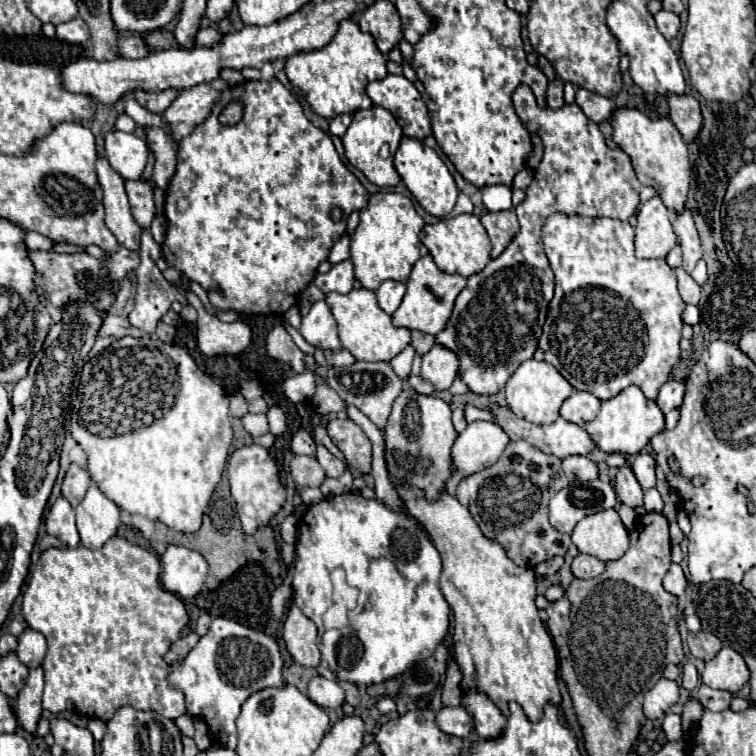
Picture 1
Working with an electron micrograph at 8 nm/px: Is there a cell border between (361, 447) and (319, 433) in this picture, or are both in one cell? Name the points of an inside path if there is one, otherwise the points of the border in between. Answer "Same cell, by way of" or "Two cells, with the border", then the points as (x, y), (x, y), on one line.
Two cells, with the border (325, 425), (329, 438), (333, 440), (333, 444), (345, 455), (349, 468)

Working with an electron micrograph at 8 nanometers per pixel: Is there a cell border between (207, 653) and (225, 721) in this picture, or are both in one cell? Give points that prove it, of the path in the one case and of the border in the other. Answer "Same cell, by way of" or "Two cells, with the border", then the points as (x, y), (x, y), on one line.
Same cell, by way of (218, 684)

